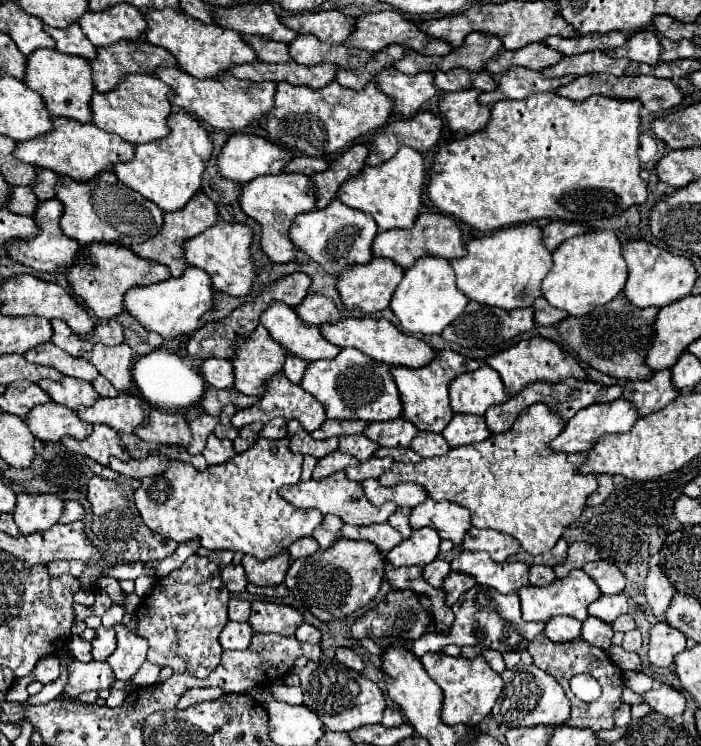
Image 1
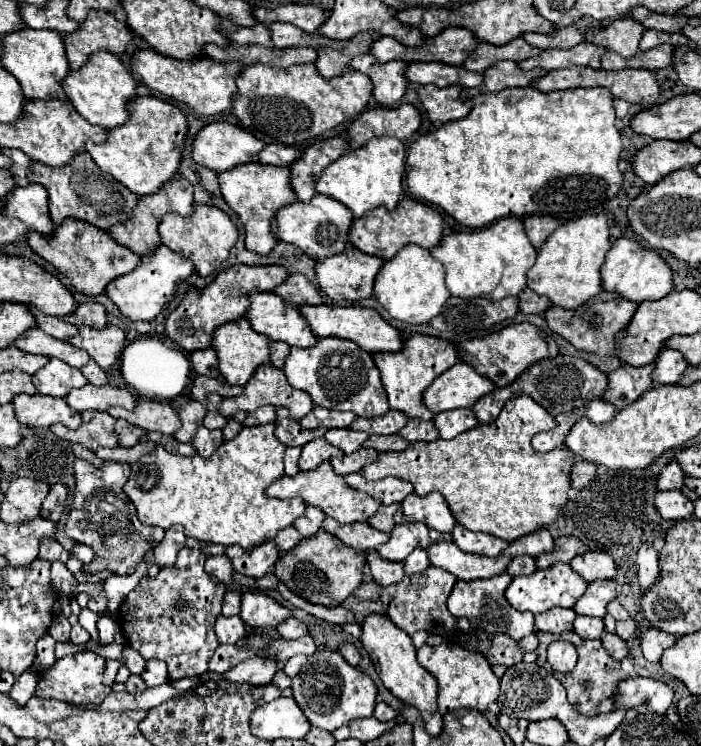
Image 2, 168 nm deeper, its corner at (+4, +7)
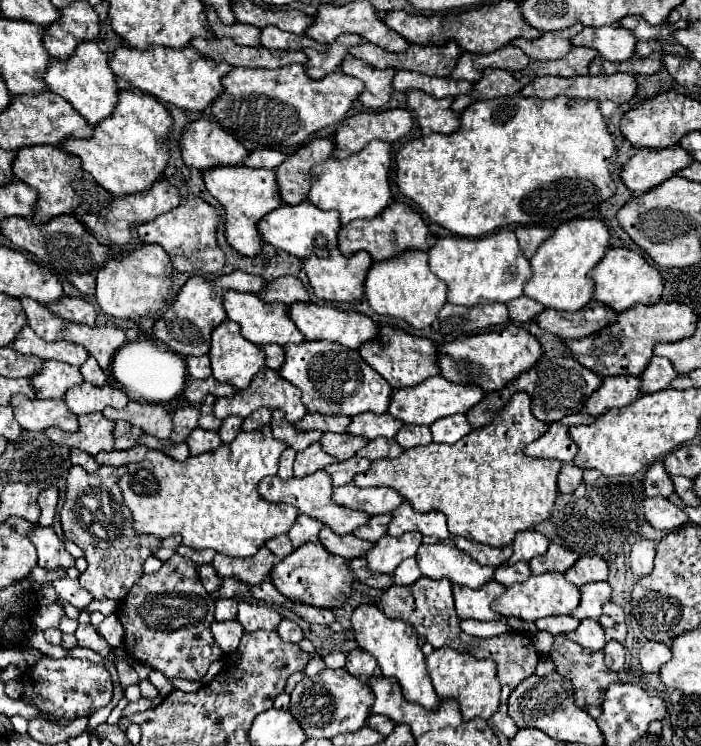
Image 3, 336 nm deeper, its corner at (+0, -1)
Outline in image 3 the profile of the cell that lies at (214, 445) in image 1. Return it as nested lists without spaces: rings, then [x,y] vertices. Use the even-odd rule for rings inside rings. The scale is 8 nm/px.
[[[196,427],[188,437],[186,437],[186,445],[190,447],[190,455],[200,455],[206,451],[214,451],[220,445],[220,435],[216,431],[204,431],[200,427]]]

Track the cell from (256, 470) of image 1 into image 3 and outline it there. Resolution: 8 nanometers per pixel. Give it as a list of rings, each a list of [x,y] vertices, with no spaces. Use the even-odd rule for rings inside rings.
[[[262,425],[256,431],[240,431],[232,443],[222,443],[216,451],[188,457],[182,463],[174,461],[162,451],[148,451],[146,459],[140,463],[130,463],[128,473],[118,481],[124,505],[132,511],[132,527],[160,539],[180,535],[182,543],[192,549],[214,549],[216,553],[228,557],[252,557],[268,539],[288,533],[298,517],[294,507],[268,503],[256,491],[260,479],[266,475],[276,475],[278,459],[284,449],[286,445],[272,437],[270,425]]]

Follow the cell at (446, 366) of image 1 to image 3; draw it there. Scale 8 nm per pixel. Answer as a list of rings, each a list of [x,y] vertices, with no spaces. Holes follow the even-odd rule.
[[[392,325],[380,327],[378,339],[366,341],[358,349],[358,353],[392,387],[414,387],[414,385],[420,385],[422,381],[426,381],[430,375],[440,373],[438,365],[436,365],[436,347],[434,347],[434,343],[430,339],[410,335],[410,333],[406,333],[402,329],[396,329]]]

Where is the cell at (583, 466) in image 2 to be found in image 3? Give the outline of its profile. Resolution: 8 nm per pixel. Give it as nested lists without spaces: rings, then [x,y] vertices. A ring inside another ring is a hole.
[[[562,465],[558,473],[558,491],[572,493],[582,483],[582,469],[576,465]]]

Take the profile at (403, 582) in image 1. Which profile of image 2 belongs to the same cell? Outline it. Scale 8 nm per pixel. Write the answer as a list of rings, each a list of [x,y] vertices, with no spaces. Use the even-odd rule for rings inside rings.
[[[366,551],[366,563],[370,565],[370,573],[374,577],[376,583],[380,583],[382,587],[400,583],[404,579],[404,563],[390,563],[386,559],[382,559],[376,551]]]

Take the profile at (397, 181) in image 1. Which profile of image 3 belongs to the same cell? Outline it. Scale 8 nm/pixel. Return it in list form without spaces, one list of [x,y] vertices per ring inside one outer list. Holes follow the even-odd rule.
[[[370,141],[362,151],[346,159],[326,159],[324,163],[314,165],[312,185],[308,189],[308,201],[320,209],[334,209],[340,213],[342,225],[354,219],[372,219],[392,201],[390,193],[390,167],[392,151],[388,143]],[[318,175],[318,179],[316,179]]]

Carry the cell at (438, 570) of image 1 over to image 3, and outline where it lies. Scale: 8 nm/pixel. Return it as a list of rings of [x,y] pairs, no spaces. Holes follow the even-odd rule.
[[[406,559],[394,569],[392,585],[410,585],[410,583],[414,583],[420,577],[422,577],[422,573],[418,573],[416,561],[414,559]]]

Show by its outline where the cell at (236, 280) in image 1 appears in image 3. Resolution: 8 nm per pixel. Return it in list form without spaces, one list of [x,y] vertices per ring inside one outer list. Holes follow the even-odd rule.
[[[190,195],[190,197],[184,197],[176,209],[156,217],[150,223],[138,225],[138,235],[146,243],[162,245],[176,271],[216,275],[224,267],[224,253],[216,243],[218,219],[220,217],[218,217],[218,211],[214,207],[210,207],[200,197]]]

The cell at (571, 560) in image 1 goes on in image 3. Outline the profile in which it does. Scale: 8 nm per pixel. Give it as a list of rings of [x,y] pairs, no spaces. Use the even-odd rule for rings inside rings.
[[[550,545],[544,555],[534,557],[530,561],[530,571],[532,571],[532,575],[542,575],[548,571],[564,573],[566,569],[570,569],[574,565],[576,559],[578,559],[578,555],[574,551],[568,551],[560,545]]]

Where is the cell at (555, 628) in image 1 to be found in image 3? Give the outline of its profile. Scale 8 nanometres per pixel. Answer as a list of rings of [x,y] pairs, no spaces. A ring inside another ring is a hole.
[[[554,615],[554,617],[544,617],[544,619],[538,619],[536,621],[536,627],[538,629],[544,629],[552,635],[564,635],[564,633],[570,633],[574,631],[576,627],[580,625],[578,619],[574,619],[572,615]]]

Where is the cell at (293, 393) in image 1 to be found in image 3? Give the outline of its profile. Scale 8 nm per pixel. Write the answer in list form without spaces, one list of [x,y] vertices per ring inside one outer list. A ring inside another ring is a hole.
[[[264,367],[262,371],[258,371],[258,375],[252,379],[252,383],[238,391],[234,397],[218,397],[214,407],[212,407],[212,413],[218,417],[218,419],[226,419],[230,415],[240,415],[240,417],[248,417],[254,409],[260,409],[260,407],[268,407],[268,409],[282,409],[286,413],[286,419],[290,423],[296,423],[304,417],[306,413],[306,407],[302,405],[300,401],[300,393],[294,385],[290,385],[288,381],[282,381],[282,377],[278,377],[278,373],[274,369],[268,369]]]

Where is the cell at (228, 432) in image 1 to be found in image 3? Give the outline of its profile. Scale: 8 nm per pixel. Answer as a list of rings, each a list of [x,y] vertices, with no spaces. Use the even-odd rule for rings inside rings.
[[[206,397],[204,399],[204,403],[200,405],[200,421],[198,421],[198,427],[202,427],[202,429],[210,429],[210,431],[218,431],[220,429],[220,425],[222,425],[222,421],[220,419],[216,419],[214,417],[214,413],[212,413],[212,405],[214,405],[214,397]]]

